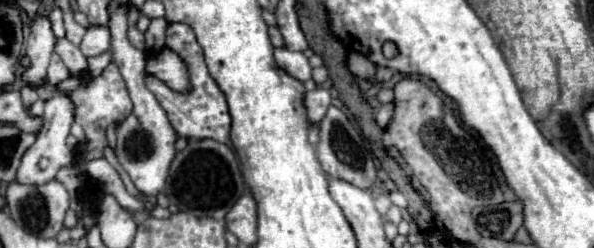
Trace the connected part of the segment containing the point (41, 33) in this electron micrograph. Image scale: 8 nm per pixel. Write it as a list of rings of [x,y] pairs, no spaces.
[[[39,16],[31,22],[31,34],[27,38],[27,56],[31,58],[31,68],[23,74],[31,86],[39,86],[47,76],[49,58],[55,48],[55,34],[49,16]]]

